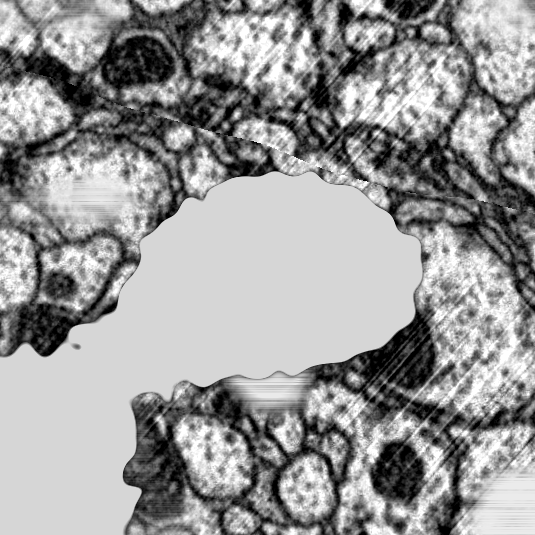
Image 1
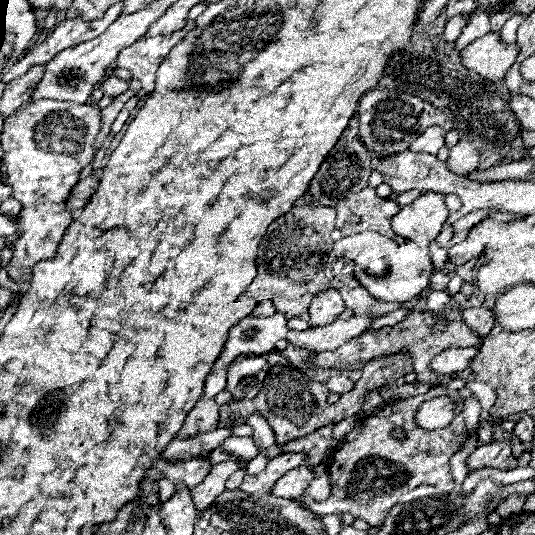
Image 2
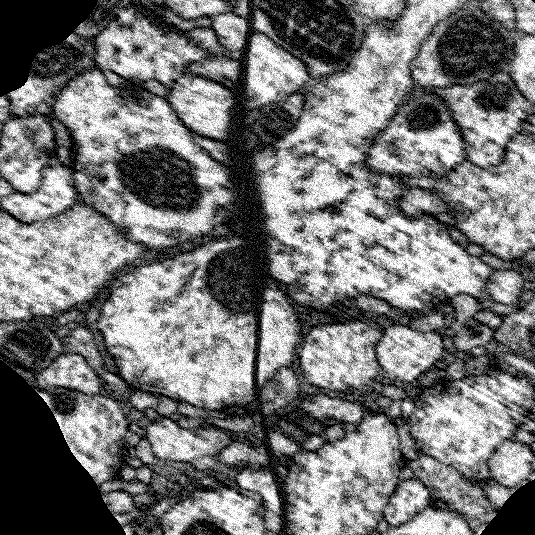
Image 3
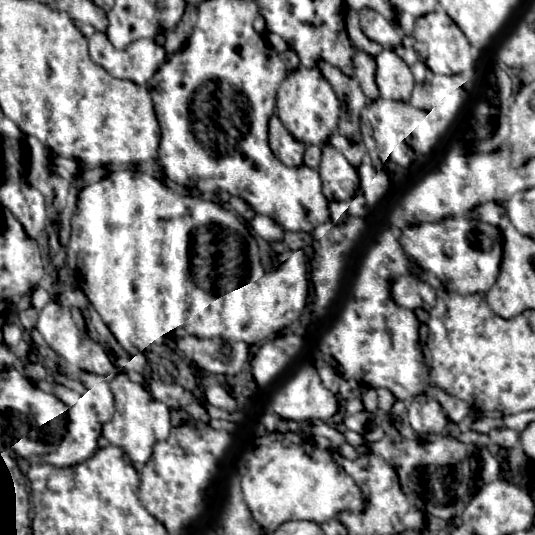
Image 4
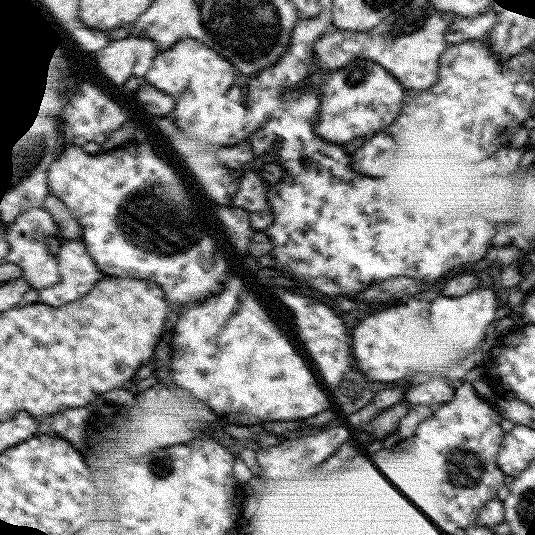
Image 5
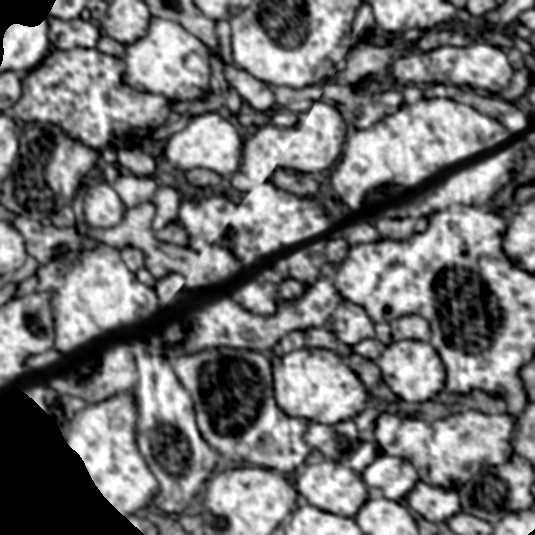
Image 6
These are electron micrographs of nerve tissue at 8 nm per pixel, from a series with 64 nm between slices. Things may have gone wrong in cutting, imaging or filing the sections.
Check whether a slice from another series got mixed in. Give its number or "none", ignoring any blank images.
2

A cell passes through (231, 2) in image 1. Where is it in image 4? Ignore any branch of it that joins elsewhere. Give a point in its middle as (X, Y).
(334, 529)

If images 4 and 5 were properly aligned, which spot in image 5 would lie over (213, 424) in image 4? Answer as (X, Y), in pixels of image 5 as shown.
(406, 435)

